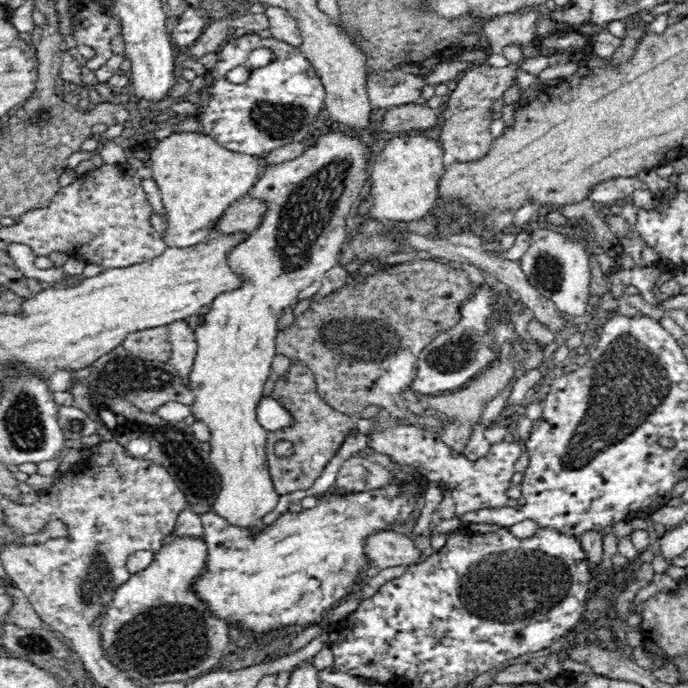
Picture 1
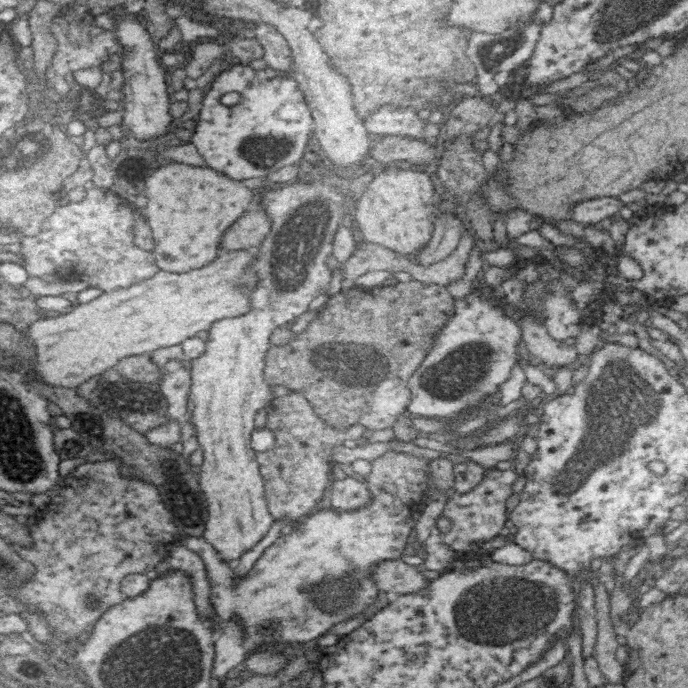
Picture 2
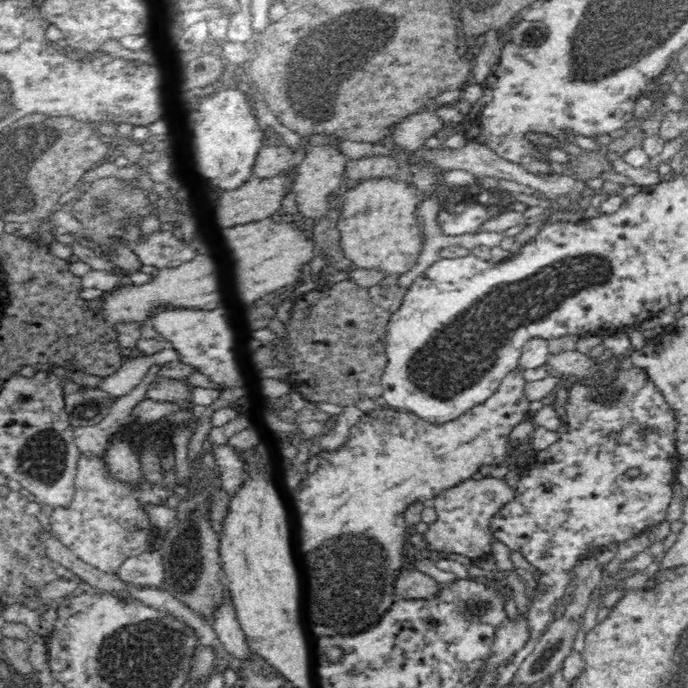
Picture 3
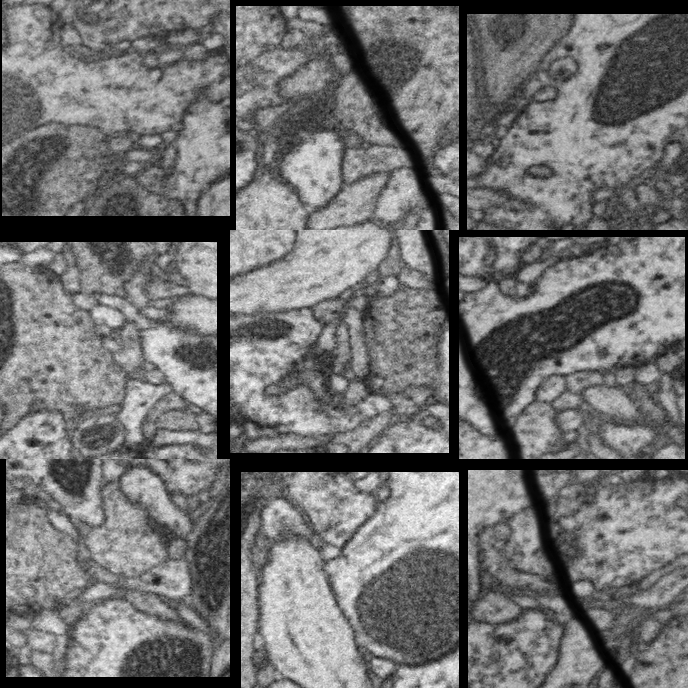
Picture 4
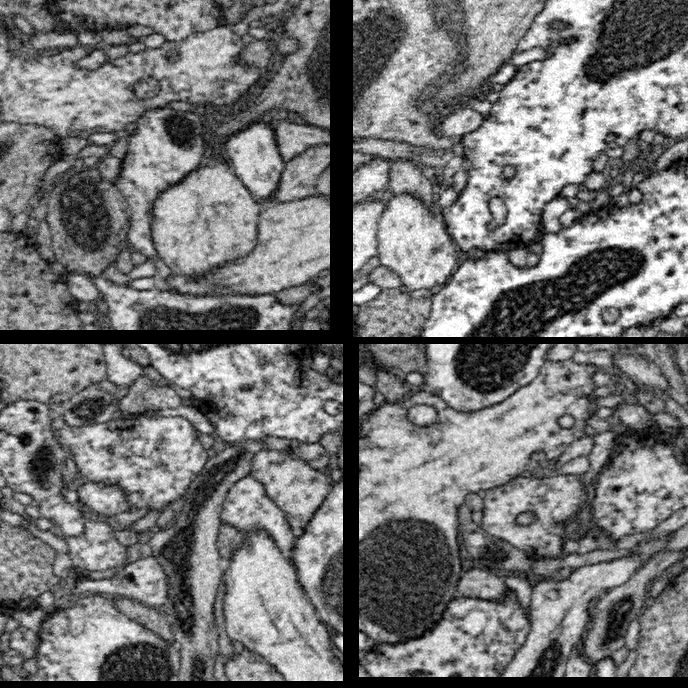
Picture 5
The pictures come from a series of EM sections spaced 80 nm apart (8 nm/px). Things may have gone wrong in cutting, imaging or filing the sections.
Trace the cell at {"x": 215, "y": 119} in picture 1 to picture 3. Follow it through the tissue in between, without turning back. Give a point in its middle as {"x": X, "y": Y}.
{"x": 218, "y": 141}

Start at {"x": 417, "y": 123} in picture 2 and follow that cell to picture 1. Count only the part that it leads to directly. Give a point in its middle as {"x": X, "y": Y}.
{"x": 385, "y": 88}

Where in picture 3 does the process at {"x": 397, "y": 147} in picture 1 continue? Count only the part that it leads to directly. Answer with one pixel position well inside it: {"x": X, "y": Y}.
{"x": 378, "y": 229}

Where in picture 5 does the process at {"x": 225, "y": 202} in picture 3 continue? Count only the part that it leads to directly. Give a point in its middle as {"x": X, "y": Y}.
{"x": 298, "y": 179}

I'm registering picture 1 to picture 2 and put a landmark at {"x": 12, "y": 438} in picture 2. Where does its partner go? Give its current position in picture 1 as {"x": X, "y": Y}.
{"x": 22, "y": 413}

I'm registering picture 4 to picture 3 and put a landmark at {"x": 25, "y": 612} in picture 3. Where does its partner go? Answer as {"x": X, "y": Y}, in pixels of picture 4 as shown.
{"x": 50, "y": 623}

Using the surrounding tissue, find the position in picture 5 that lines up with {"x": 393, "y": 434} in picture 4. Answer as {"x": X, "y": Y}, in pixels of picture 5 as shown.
{"x": 383, "y": 427}

